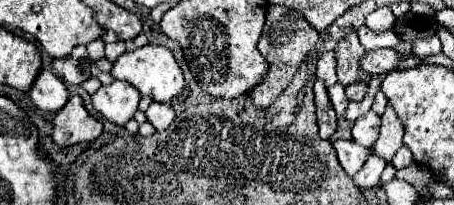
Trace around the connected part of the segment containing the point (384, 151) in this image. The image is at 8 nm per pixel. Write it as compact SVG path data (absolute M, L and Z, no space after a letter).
M389 106L387 112L381 116L381 134L377 142L373 144L373 154L383 158L387 164L391 164L395 152L403 146L403 126L395 114L395 110Z

